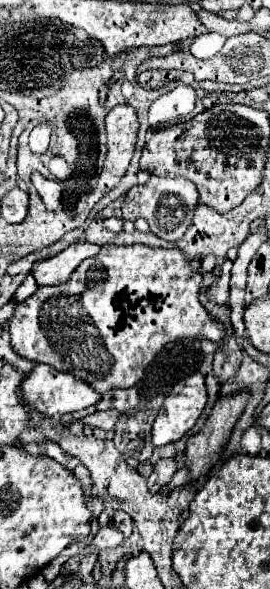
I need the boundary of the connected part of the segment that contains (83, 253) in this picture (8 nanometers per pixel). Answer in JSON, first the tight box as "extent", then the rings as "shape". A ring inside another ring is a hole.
{"extent":[33,243,99,285],"shape":[[[73,243],[59,255],[39,261],[33,265],[33,277],[39,285],[61,285],[69,275],[81,265],[81,261],[91,259],[99,253],[99,245],[93,243]]]}

